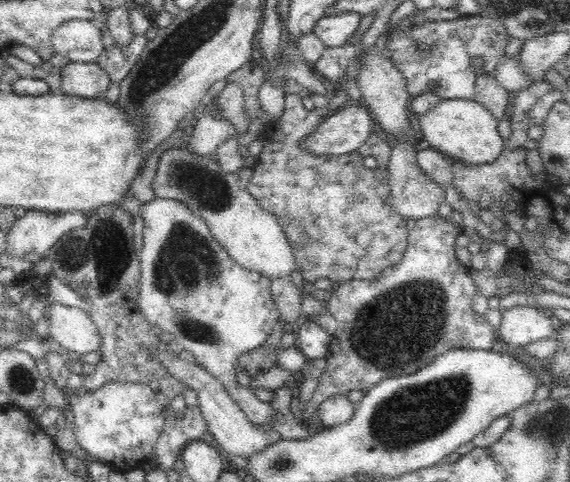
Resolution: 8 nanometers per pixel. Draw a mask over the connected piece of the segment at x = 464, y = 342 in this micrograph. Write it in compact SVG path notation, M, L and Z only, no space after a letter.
M435 214L431 217L423 217L421 219L407 220L407 245L405 247L402 258L399 263L384 269L380 277L375 277L370 280L352 280L345 283L338 283L335 292L331 292L330 301L325 311L329 313L338 324L338 329L335 334L332 334L332 341L328 350L328 367L327 370L319 377L318 384L313 392L313 396L308 402L295 402L295 409L298 417L306 425L307 429L312 429L319 425L320 418L318 417L319 405L327 399L331 399L333 395L346 395L349 391L363 391L366 392L372 386L377 385L379 381L390 377L401 377L405 374L412 374L419 369L423 369L425 365L432 363L438 356L443 355L450 350L455 349L475 349L492 351L494 344L497 341L497 331L484 319L483 316L475 314L472 307L473 299L476 295L476 288L472 278L470 277L470 270L463 265L455 257L455 238L462 233L458 225L454 225L451 220L442 218Z

